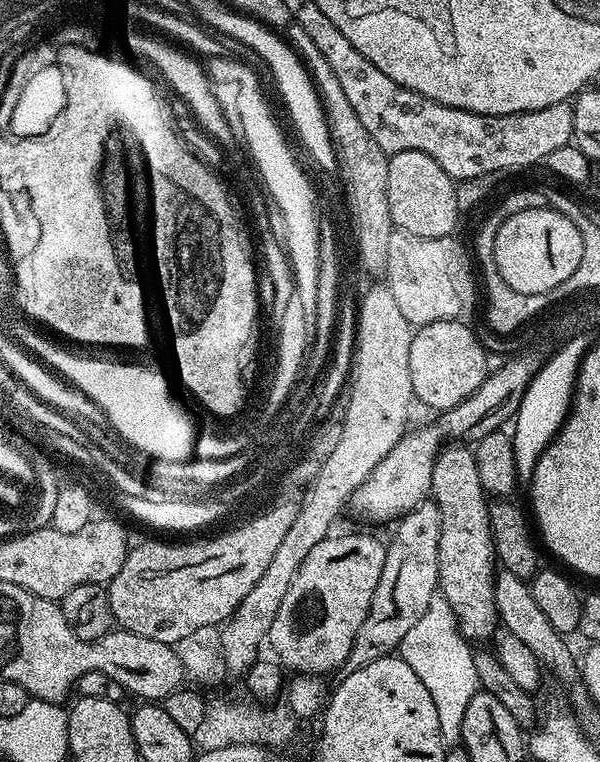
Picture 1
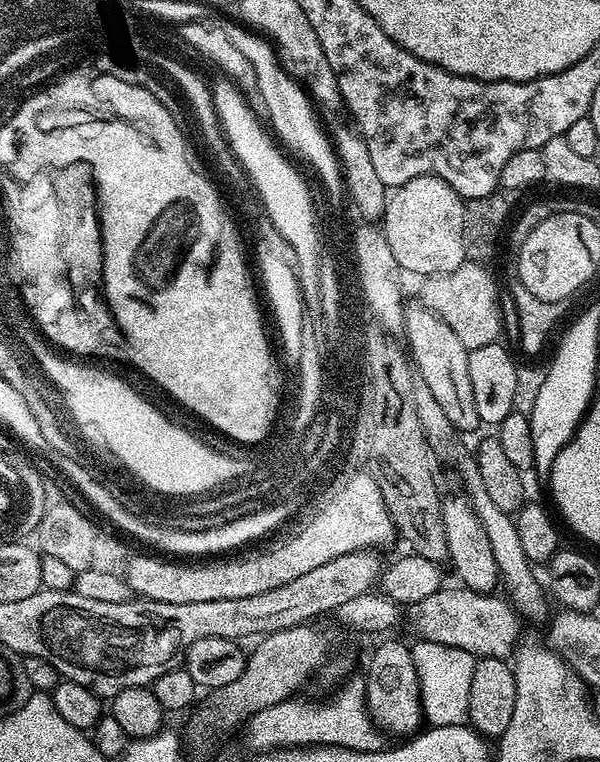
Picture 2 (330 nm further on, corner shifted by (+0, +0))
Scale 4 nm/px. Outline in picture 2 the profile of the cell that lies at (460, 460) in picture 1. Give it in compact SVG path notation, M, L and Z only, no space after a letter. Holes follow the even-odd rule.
M408 302L404 305L402 336L403 339L408 339L406 352L414 365L419 383L426 385L430 394L434 394L434 399L438 401L438 406L442 406L446 418L450 418L453 429L460 433L472 432L476 427L481 427L480 411L474 406L474 386L470 386L470 350L462 346L458 334L454 334L454 330L450 330L450 326L446 326L446 322L442 322L442 318L438 318L422 302Z

